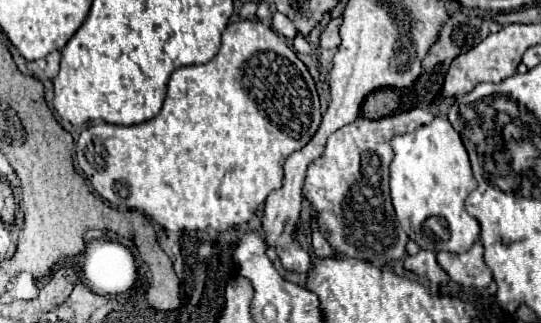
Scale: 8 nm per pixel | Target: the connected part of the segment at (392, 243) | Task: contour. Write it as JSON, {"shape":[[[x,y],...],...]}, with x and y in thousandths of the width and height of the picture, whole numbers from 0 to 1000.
{"shape":[[[782,334],[704,372],[664,359],[652,384],[623,402],[608,427],[601,471],[567,520],[560,607],[586,644],[593,712],[604,724],[619,780],[682,805],[693,824],[719,817],[749,786],[752,724],[738,700],[719,613],[719,508],[726,495],[719,433],[734,415],[756,415],[800,365],[804,359]]]}

